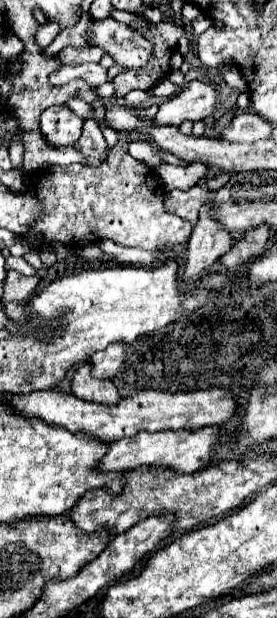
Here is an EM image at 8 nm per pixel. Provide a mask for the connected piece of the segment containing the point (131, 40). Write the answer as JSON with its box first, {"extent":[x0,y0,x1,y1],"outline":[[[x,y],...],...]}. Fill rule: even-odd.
{"extent":[87,18,153,68],"outline":[[[113,18],[91,20],[87,34],[93,46],[101,46],[123,68],[145,66],[149,52],[153,52],[153,44],[149,44],[145,36]]]}

